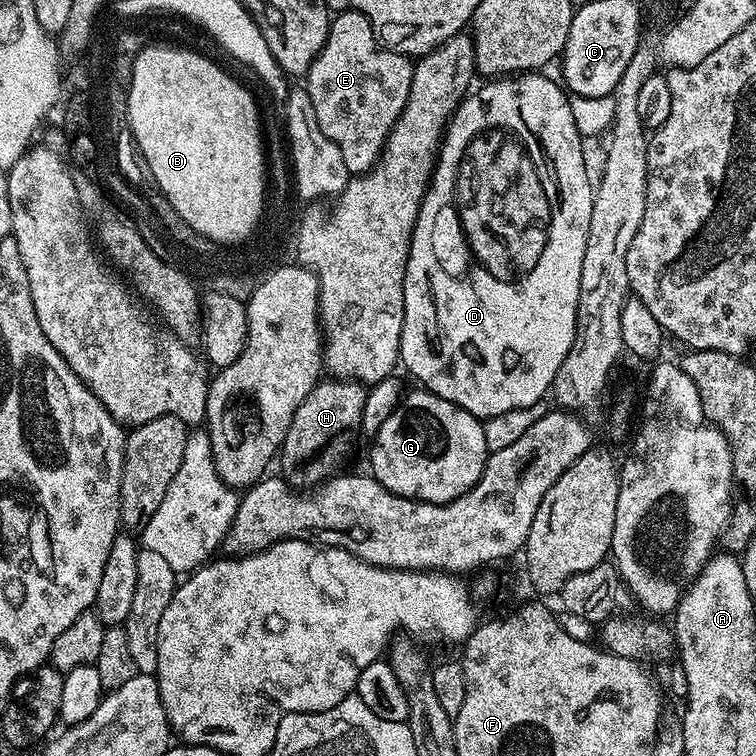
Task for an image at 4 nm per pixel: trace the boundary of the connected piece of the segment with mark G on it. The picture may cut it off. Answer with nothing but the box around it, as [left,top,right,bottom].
[371,390,490,504]

